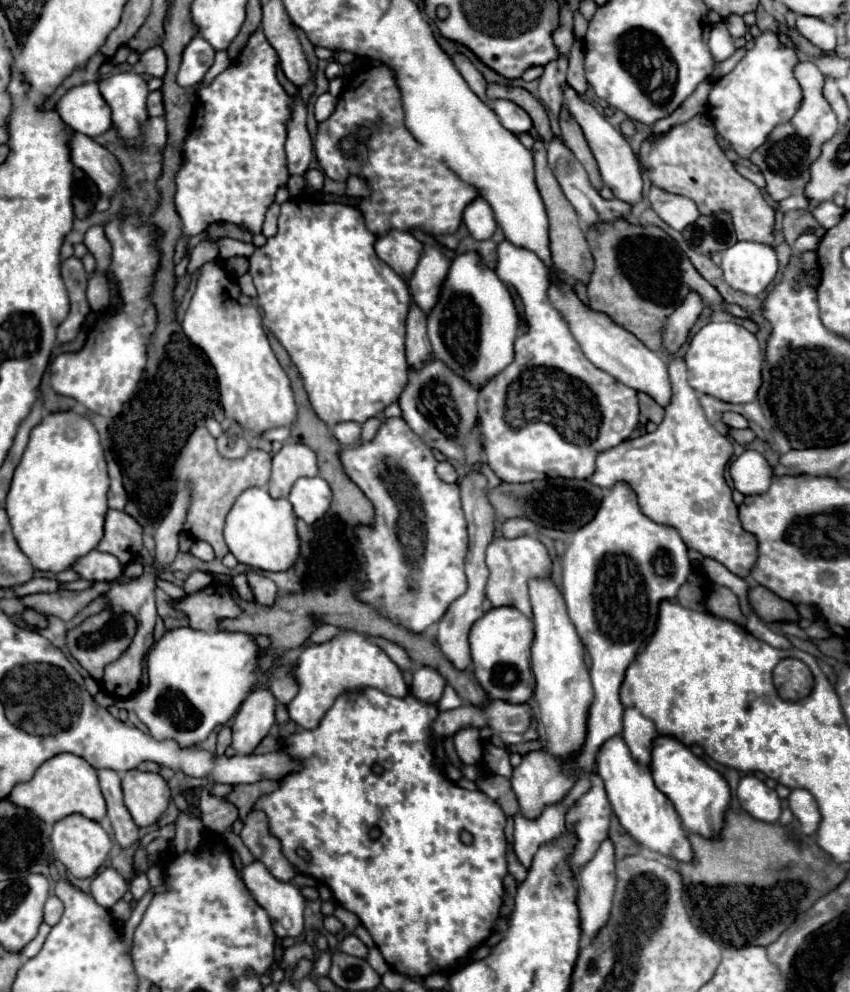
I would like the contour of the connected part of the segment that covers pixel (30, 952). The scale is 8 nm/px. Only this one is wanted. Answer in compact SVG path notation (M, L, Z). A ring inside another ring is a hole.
M41 924L41 928L39 928L39 934L23 948L23 956L25 958L33 958L33 956L37 956L39 954L39 950L41 950L41 946L43 946L43 942L45 942L45 938L47 938L47 934L49 934L49 930L51 930L51 926L49 924Z

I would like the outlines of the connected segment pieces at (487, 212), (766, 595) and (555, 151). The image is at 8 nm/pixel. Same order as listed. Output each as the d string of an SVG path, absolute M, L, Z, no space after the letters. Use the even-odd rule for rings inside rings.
M477 196L471 204L467 204L467 208L463 212L463 222L467 224L469 234L475 240L491 238L495 228L497 228L497 222L495 222L495 216L491 212L491 206L481 196Z
M763 586L749 588L749 604L759 618L765 622L797 622L799 614L795 606L787 600L781 600L771 590ZM777 618L777 620L775 620Z
M553 138L547 144L547 152L549 152L549 166L551 166L553 174L557 176L557 180L561 184L565 196L569 198L569 202L573 204L573 208L577 210L583 228L587 228L591 224L597 224L597 222L607 222L607 220L625 216L631 210L631 206L625 204L625 202L621 202L621 200L603 200L599 196L599 192L587 180L587 172L583 172L583 164L579 164L579 160L575 160L575 156L571 156L571 150L567 146L563 146L559 138Z

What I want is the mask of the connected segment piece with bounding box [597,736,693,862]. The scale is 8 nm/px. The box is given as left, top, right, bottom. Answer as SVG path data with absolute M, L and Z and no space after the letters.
M613 736L611 740L607 740L601 746L601 750L597 754L597 774L605 782L607 798L611 802L611 808L617 814L621 826L639 844L643 844L651 852L657 852L657 854L673 858L673 860L689 862L693 858L691 844L687 840L687 834L679 822L679 816L677 816L671 800L667 800L667 796L663 796L663 792L659 792L655 788L649 766L633 760L633 756L621 736Z

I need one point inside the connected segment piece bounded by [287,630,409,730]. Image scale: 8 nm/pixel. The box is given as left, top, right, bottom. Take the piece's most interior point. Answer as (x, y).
(350, 661)

